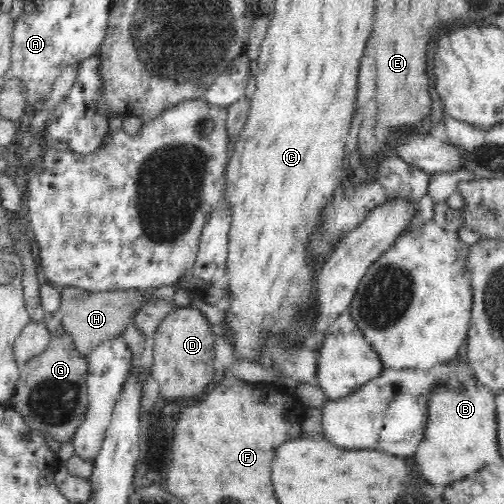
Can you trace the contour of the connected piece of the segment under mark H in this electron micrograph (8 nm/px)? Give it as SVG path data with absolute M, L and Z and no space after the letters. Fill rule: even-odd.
M75 286L60 290L62 312L62 328L73 338L74 346L82 357L87 358L92 350L100 346L108 338L121 335L126 325L134 320L134 314L139 306L150 300L148 294L142 295L142 289L102 290L90 292Z

